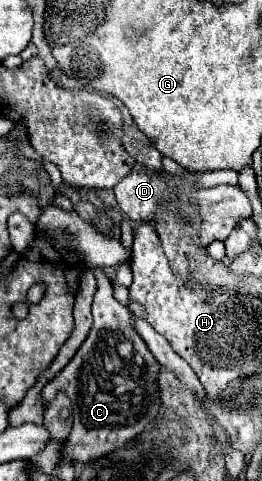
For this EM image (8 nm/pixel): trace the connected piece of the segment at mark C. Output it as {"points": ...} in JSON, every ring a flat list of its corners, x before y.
{"points":[[93,269,99,289,93,297,93,329,89,331,89,337,79,347,75,357,67,363,67,367,43,387,41,401,47,405,55,397,57,389,63,389,73,405,73,431,61,449,59,463,91,463,95,459,101,459,103,455,123,447,127,441,131,441,137,433,141,433,147,423,157,415,159,411,159,395,157,395,157,371,159,363,143,343,139,335,135,335,131,327,131,311,115,301,113,287,109,279,103,275,101,269]]}

